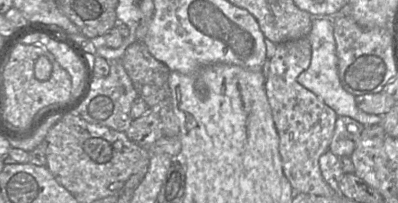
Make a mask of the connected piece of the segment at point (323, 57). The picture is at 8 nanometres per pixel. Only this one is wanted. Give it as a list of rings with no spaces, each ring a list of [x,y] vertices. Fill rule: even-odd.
[[[313,17],[312,28],[307,38],[311,45],[311,62],[309,67],[297,77],[297,82],[313,92],[338,116],[348,116],[364,126],[380,124],[382,116],[367,114],[360,110],[356,103],[356,97],[347,92],[341,85],[338,76],[338,58],[332,17]]]

